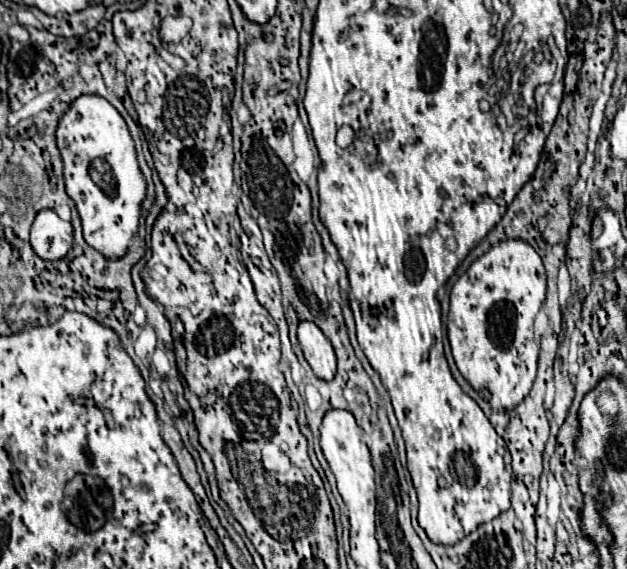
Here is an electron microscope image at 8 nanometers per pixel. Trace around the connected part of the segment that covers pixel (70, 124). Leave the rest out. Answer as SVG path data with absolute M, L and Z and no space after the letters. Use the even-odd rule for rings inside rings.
M82 95L60 119L56 141L64 161L66 193L74 199L76 209L82 217L86 243L102 253L106 259L124 257L132 237L138 233L140 205L146 199L146 181L138 167L134 141L130 137L126 121L106 99L98 95ZM96 157L102 157L110 163L116 183L120 183L116 197L104 195L100 187L96 187L96 183L90 179L88 165Z

